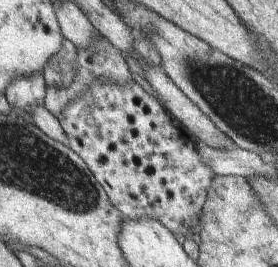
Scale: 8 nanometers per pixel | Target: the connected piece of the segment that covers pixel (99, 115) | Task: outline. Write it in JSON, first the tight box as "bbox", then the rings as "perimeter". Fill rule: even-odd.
{"bbox":[59,79,216,240],"perimeter":[[[133,79],[124,85],[112,83],[104,83],[104,85],[102,85],[93,83],[85,94],[82,94],[79,99],[72,101],[67,105],[67,108],[59,116],[59,120],[63,124],[63,128],[65,129],[69,141],[68,147],[73,149],[85,162],[87,162],[89,169],[95,174],[100,185],[103,185],[104,191],[110,198],[112,205],[115,205],[116,209],[119,209],[122,215],[129,217],[130,219],[145,217],[156,218],[180,240],[181,236],[185,235],[187,229],[191,227],[191,223],[194,220],[200,219],[200,211],[202,211],[202,207],[206,203],[211,181],[214,180],[216,175],[211,169],[208,169],[207,165],[204,165],[200,154],[196,151],[195,145],[184,127],[164,109],[157,99],[144,91],[144,89]]]}

